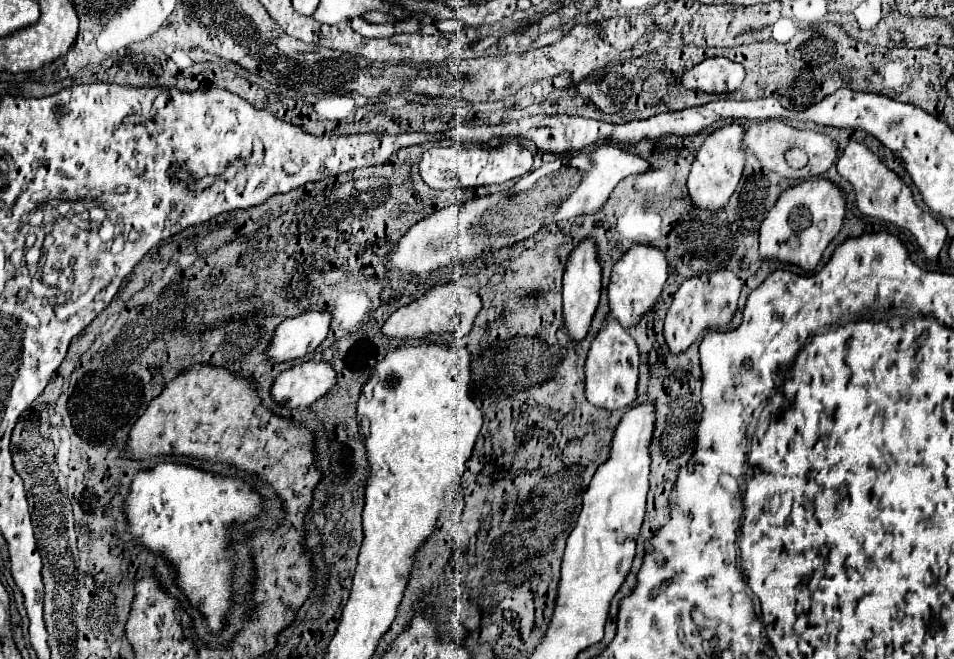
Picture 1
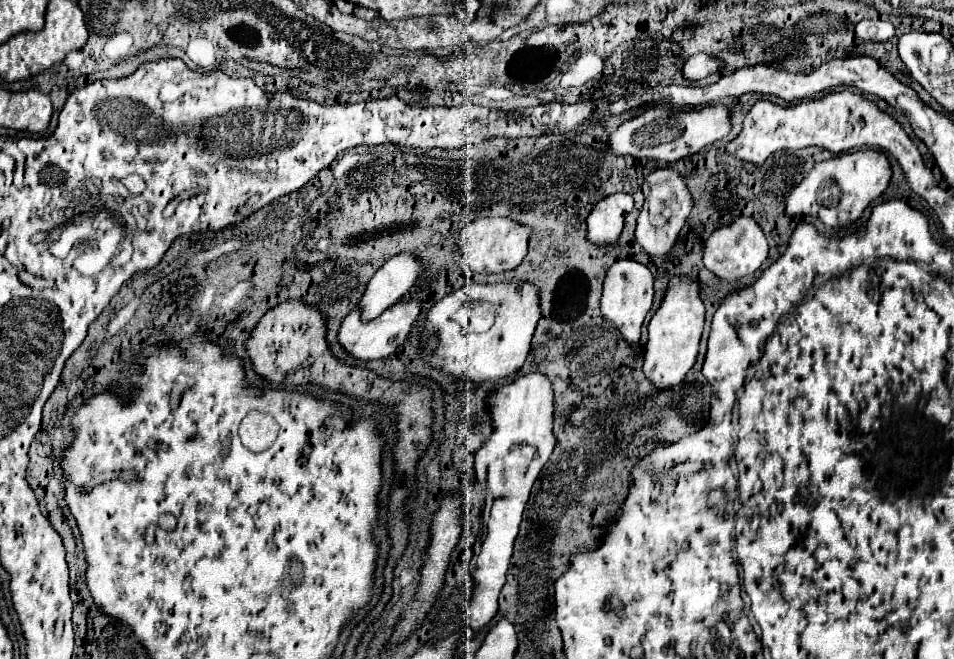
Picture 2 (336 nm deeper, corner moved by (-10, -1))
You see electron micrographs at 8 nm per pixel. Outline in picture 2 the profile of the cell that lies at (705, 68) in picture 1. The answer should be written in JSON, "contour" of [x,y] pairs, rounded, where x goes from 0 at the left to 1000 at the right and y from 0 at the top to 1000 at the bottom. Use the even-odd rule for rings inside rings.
{"contour":[[[727,82],[717,94],[715,115],[719,121],[734,121],[753,106],[755,106],[755,91],[742,85],[742,82]]]}

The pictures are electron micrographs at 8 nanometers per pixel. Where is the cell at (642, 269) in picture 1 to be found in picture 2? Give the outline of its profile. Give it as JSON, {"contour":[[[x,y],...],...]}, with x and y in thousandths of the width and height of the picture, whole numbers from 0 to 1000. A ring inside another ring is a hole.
{"contour":[[[690,255],[683,264],[679,264],[673,276],[673,291],[675,291],[675,316],[669,328],[669,343],[667,343],[667,367],[675,376],[675,382],[681,392],[700,385],[711,361],[711,352],[719,340],[719,331],[727,313],[725,294],[713,267],[711,258],[704,255]]]}

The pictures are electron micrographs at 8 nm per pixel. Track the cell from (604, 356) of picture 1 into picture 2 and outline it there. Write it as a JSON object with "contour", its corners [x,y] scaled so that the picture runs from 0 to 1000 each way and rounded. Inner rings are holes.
{"contour":[[[662,392],[646,395],[639,404],[639,410],[635,416],[635,425],[633,425],[633,446],[631,446],[631,464],[629,464],[631,476],[648,495],[652,510],[662,525],[671,516],[673,489],[675,489],[679,470],[683,467],[683,452],[686,452],[683,431],[686,431],[686,419],[683,419],[681,407],[673,398],[669,398],[669,395],[662,395]]]}

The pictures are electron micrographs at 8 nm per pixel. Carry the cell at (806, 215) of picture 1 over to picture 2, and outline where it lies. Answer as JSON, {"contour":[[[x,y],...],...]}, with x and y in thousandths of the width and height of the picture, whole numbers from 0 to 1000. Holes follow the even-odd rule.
{"contour":[[[899,228],[899,231],[883,234],[878,240],[855,249],[855,255],[826,297],[824,325],[855,328],[866,343],[885,343],[897,337],[904,328],[906,316],[929,288],[933,270],[935,270],[935,255],[927,231]]]}

